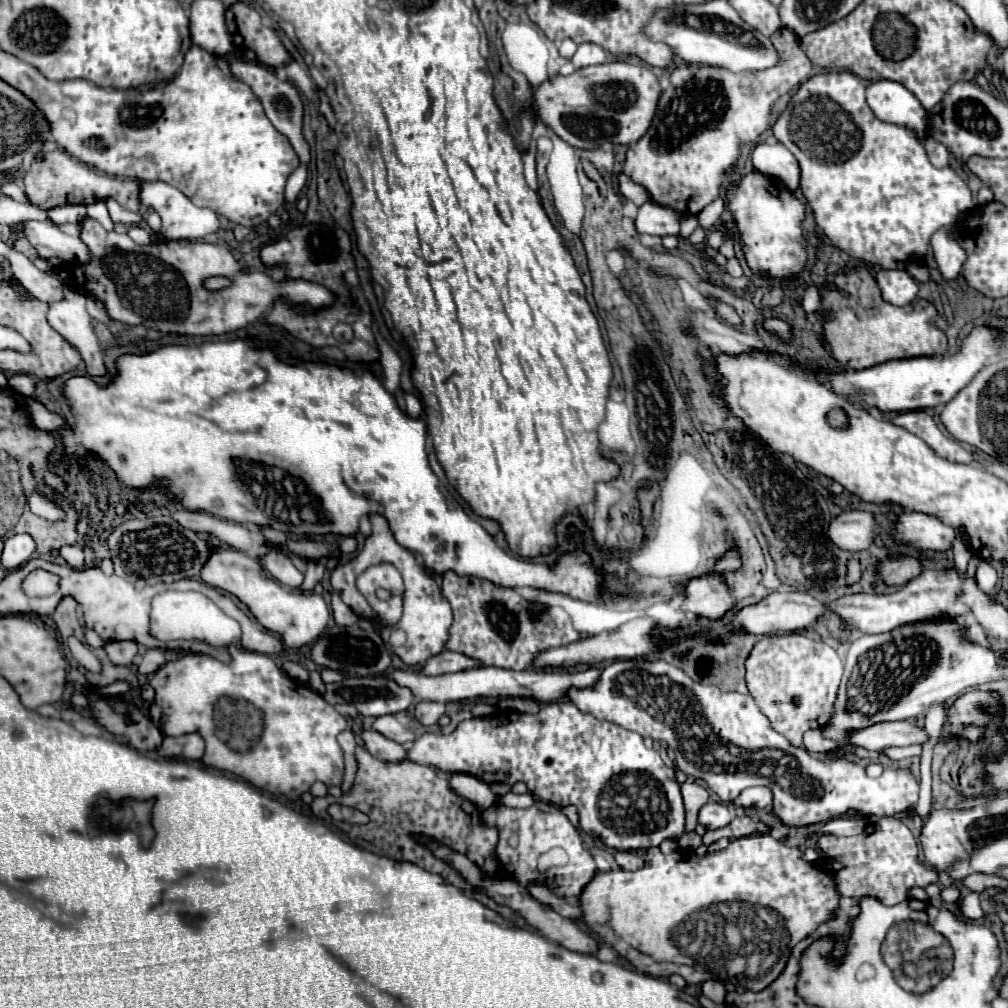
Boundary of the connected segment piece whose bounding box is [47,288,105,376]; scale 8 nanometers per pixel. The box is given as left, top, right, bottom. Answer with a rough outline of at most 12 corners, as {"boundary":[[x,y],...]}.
{"boundary":[[75,288],[49,306],[49,324],[103,376],[103,354],[85,296]]}

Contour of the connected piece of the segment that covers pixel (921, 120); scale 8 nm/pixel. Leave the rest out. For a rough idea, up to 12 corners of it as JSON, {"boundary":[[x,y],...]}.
{"boundary":[[903,84],[867,86],[867,104],[883,122],[927,136],[929,114]]}

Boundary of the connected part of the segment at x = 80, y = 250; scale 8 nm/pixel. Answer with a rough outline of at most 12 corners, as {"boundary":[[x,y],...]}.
{"boundary":[[23,222],[41,258],[87,262],[87,246],[47,222]]}

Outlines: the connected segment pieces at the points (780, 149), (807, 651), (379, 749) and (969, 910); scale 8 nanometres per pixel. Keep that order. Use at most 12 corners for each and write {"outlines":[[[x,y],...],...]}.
{"outlines":[[[759,144],[755,170],[799,186],[799,164],[783,144]],[[799,632],[763,638],[747,688],[795,746],[827,724],[843,662]],[[375,730],[361,738],[383,762],[407,760],[405,746]],[[969,892],[959,902],[965,920],[977,922],[983,918],[979,894]]]}

